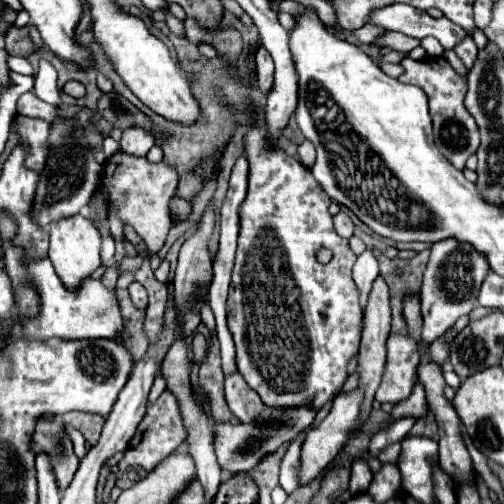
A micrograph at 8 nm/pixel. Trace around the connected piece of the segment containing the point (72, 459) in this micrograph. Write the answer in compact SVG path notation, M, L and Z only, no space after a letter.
M47 416L37 418L31 438L31 450L33 454L43 452L51 458L51 466L61 488L67 488L71 484L71 478L79 468L79 458L73 452L73 442L65 434L63 422Z

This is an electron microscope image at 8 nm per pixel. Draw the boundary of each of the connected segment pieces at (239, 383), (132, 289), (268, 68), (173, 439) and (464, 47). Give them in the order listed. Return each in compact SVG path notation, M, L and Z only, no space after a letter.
M229 374L225 376L225 400L229 410L241 420L241 422L251 422L255 420L261 410L265 408L259 394L247 386L243 376Z
M133 282L129 286L129 294L131 294L131 300L133 300L133 304L137 308L145 308L147 306L147 292L145 292L145 288L139 282Z
M259 48L257 50L257 82L259 82L259 88L263 94L269 94L271 92L271 86L273 86L273 58L269 56L269 52L265 48Z
M165 390L153 404L147 406L147 414L141 420L141 424L137 426L137 436L127 446L127 450L121 458L121 466L139 466L139 468L149 472L163 458L171 456L171 452L175 452L177 446L185 442L185 438L187 438L187 428L183 424L183 416L179 410L177 396L171 390Z
M467 36L463 42L459 42L459 44L455 46L455 52L457 52L457 56L463 60L463 64L467 66L467 70L471 70L471 66L475 64L475 58L477 58L477 54L479 54L473 38Z

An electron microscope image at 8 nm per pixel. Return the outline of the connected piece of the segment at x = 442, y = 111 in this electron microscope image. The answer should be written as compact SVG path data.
M405 58L401 62L405 68L405 74L399 76L397 80L403 84L415 84L419 86L427 98L429 98L429 112L433 118L433 128L435 128L435 144L439 152L459 170L465 168L465 162L471 154L477 152L479 148L479 128L471 114L463 106L463 98L467 94L467 80L465 76L457 74L451 64L445 58L423 58L423 60L413 60Z

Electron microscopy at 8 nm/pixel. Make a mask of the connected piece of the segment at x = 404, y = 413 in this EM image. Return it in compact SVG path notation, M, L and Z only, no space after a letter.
M417 382L413 386L413 392L409 398L405 398L403 402L397 402L391 410L391 422L399 420L399 418L407 418L407 416L415 416L415 418L423 418L427 416L427 400L425 400L425 390L423 386Z

